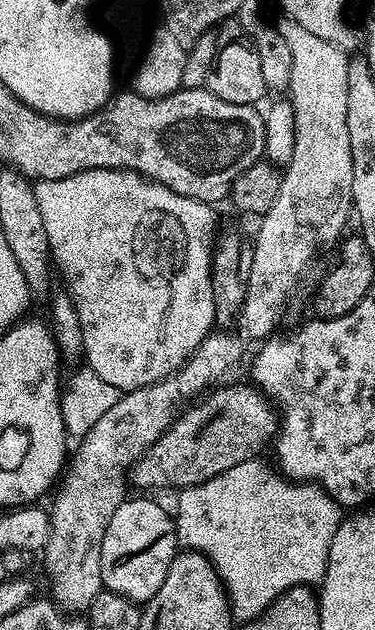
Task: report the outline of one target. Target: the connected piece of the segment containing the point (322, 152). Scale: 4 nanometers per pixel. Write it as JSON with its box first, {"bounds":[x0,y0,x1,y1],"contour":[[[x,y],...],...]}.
{"bounds":[47,17,353,613],"contour":[[[286,17],[280,20],[279,32],[285,37],[285,45],[289,45],[289,53],[293,53],[289,102],[295,114],[295,144],[293,157],[282,172],[276,200],[258,220],[259,232],[251,247],[247,292],[237,316],[239,335],[208,335],[172,375],[153,385],[120,394],[117,405],[108,409],[97,425],[78,440],[79,448],[76,451],[74,448],[73,458],[54,492],[55,504],[49,507],[53,547],[59,558],[47,563],[51,574],[49,595],[68,613],[86,612],[93,597],[104,590],[101,541],[105,541],[105,529],[109,529],[113,513],[117,513],[123,500],[128,498],[129,469],[171,426],[173,416],[184,404],[220,382],[218,379],[242,357],[243,343],[250,339],[263,341],[272,334],[271,329],[278,323],[291,290],[299,283],[299,274],[314,261],[322,247],[334,244],[344,234],[347,215],[349,219],[352,214],[353,157],[349,149],[349,125],[345,121],[345,109],[349,105],[348,54],[309,33],[305,25],[297,25],[297,21]]]}

